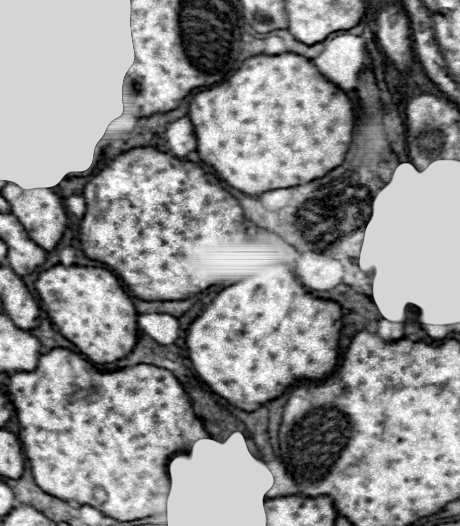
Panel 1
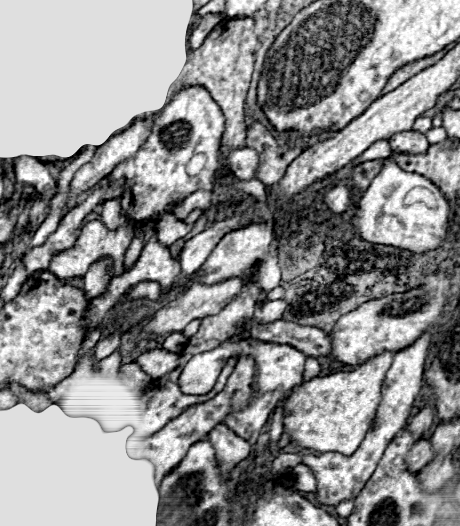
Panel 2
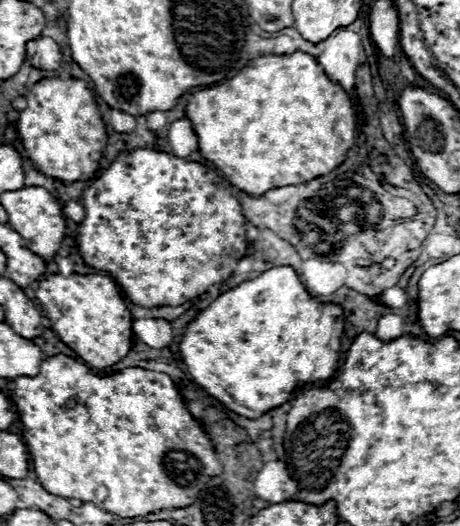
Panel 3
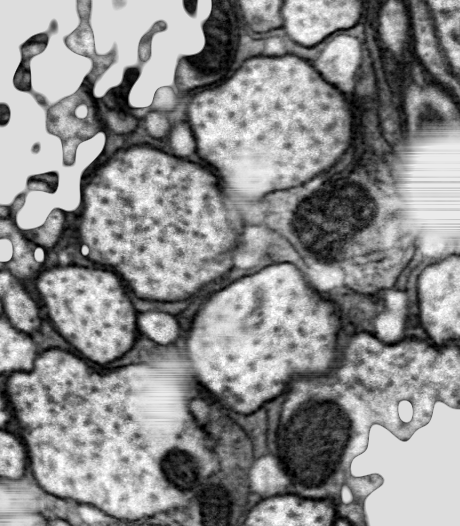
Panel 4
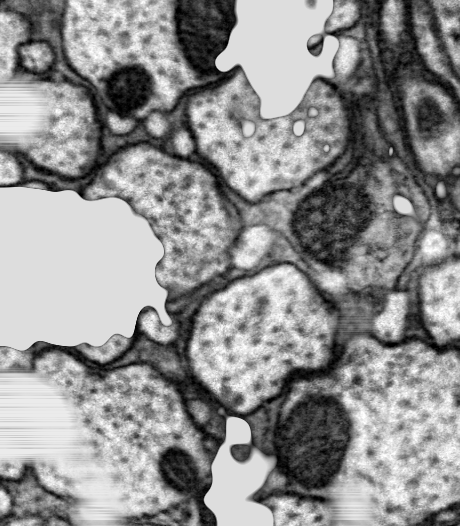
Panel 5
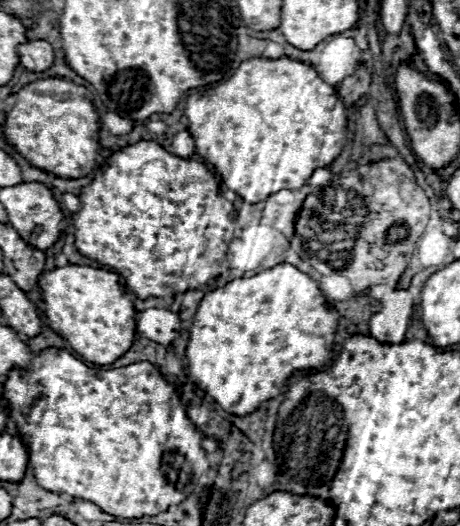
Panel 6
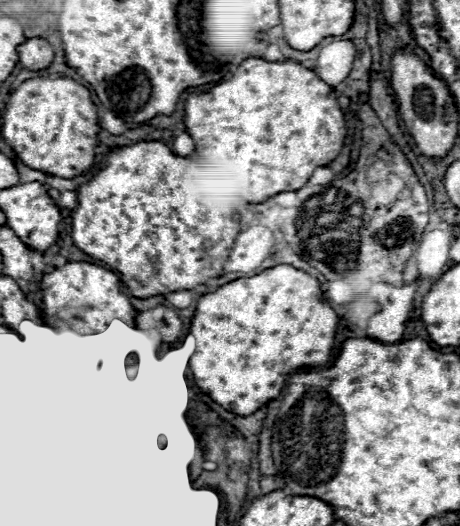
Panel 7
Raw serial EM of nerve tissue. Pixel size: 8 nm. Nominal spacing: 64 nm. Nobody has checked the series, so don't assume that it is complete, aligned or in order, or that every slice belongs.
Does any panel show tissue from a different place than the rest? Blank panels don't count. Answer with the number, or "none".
2

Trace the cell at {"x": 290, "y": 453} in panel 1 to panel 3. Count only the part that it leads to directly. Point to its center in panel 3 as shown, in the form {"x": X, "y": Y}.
{"x": 397, "y": 429}

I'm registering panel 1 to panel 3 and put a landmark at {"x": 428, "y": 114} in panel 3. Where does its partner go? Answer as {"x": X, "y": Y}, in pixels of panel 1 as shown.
{"x": 433, "y": 115}

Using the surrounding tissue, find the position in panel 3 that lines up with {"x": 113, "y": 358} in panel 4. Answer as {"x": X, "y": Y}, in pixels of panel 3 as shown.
{"x": 110, "y": 362}

